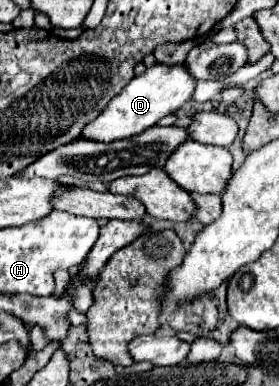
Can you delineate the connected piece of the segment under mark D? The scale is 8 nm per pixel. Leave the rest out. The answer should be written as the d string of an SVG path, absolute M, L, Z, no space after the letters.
M156 62L154 66L146 68L142 76L136 76L116 98L110 100L110 104L104 108L104 114L100 114L82 130L82 138L112 142L136 136L146 128L154 126L160 118L176 112L182 104L186 104L192 98L194 88L196 80L188 74L188 70L184 70L184 62L174 66Z

